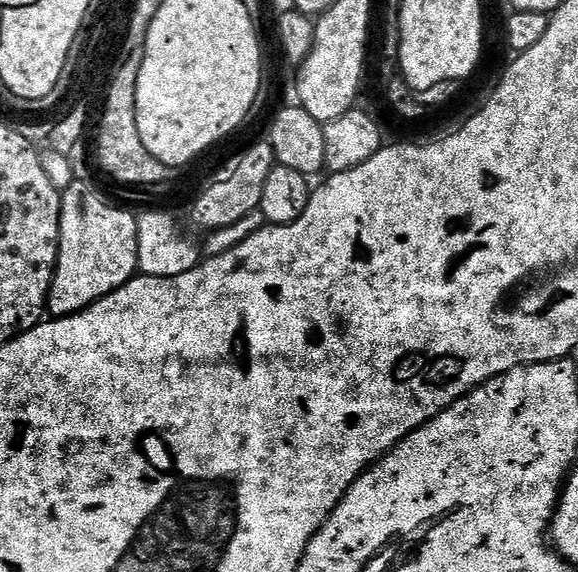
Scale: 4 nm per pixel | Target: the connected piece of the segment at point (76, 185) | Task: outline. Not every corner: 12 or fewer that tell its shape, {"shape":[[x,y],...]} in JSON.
{"shape":[[90,181],[61,194],[51,318],[139,272],[137,216]]}

